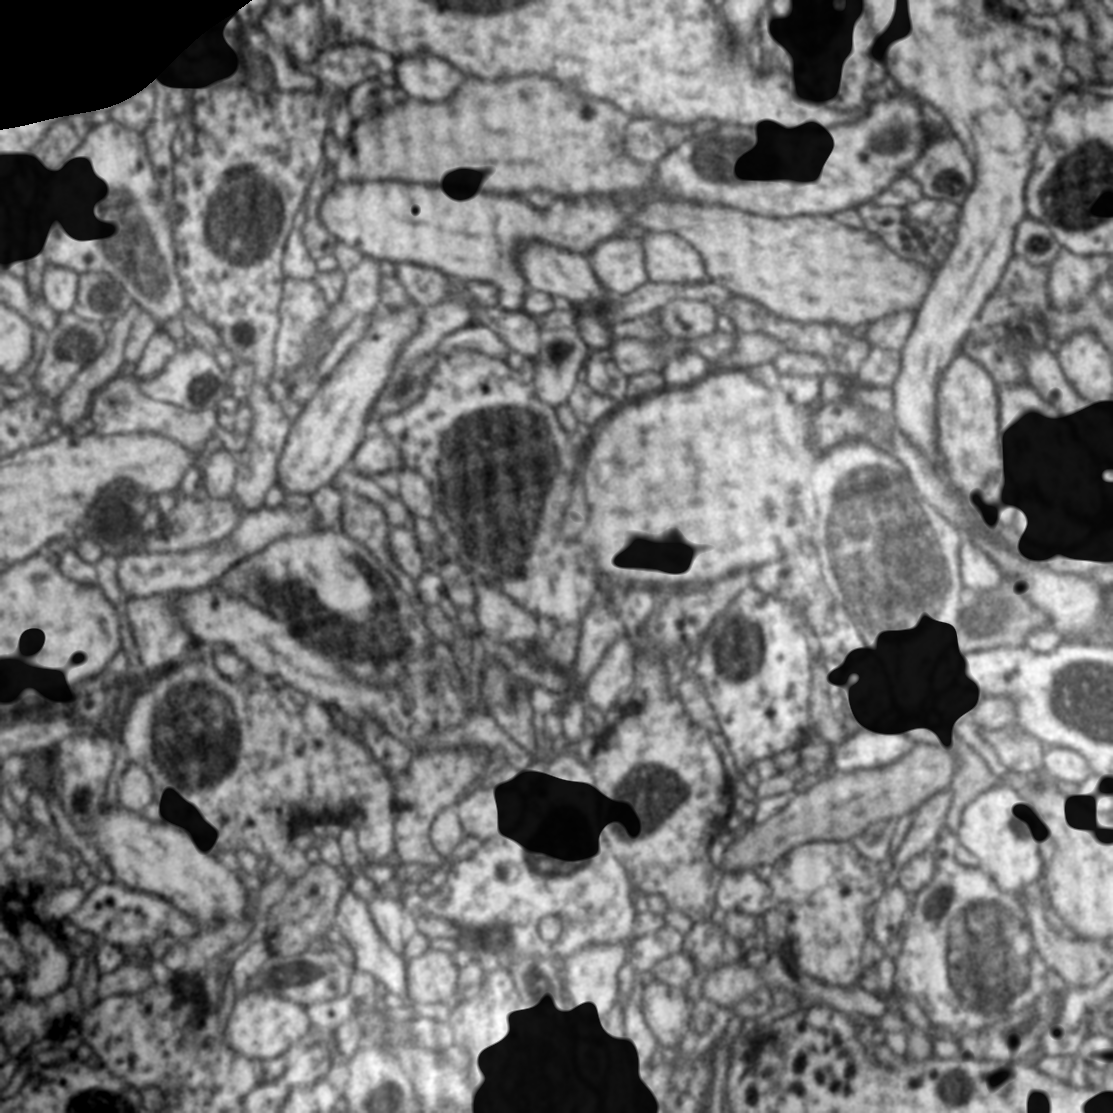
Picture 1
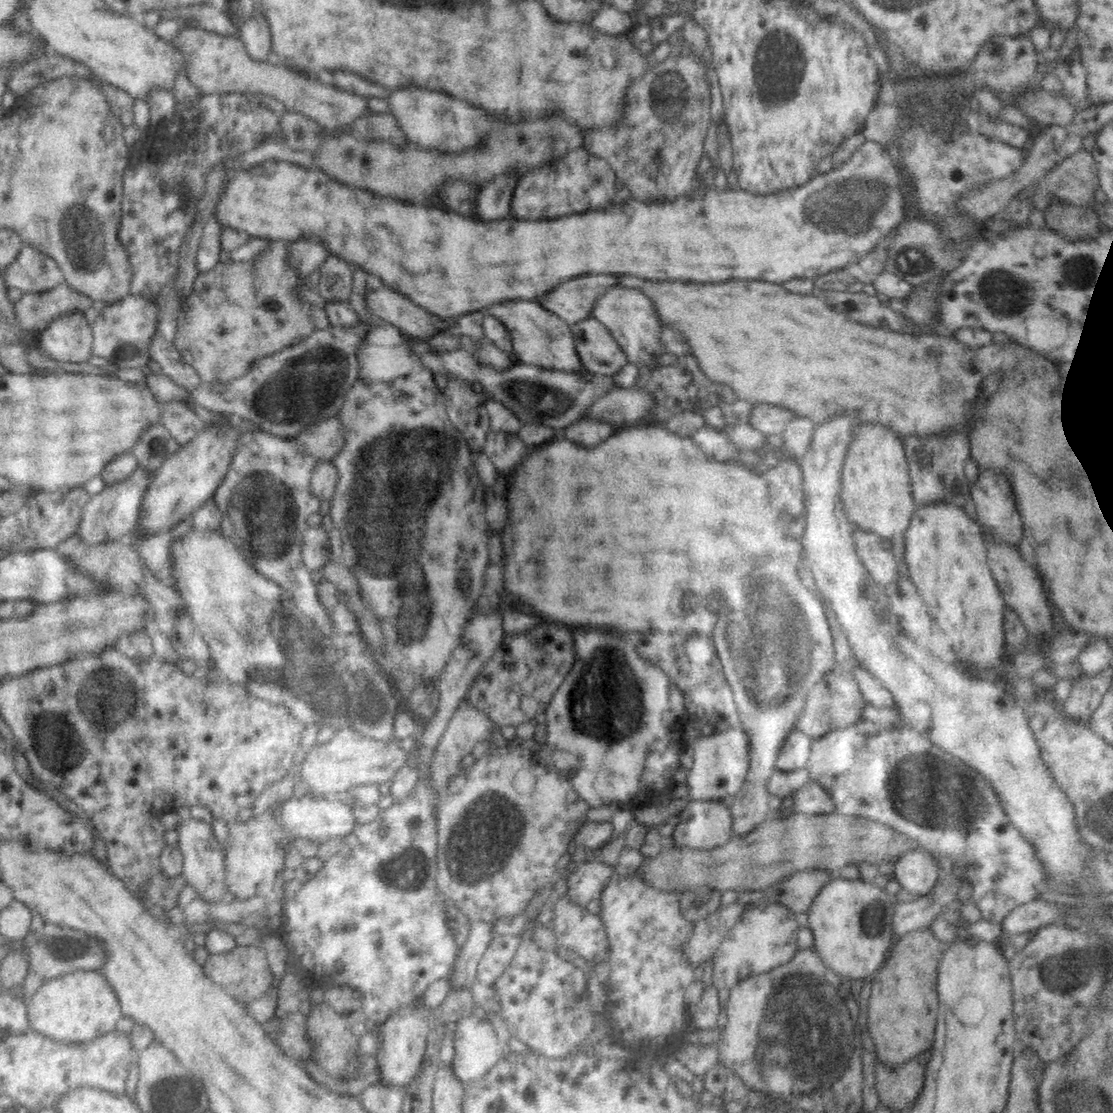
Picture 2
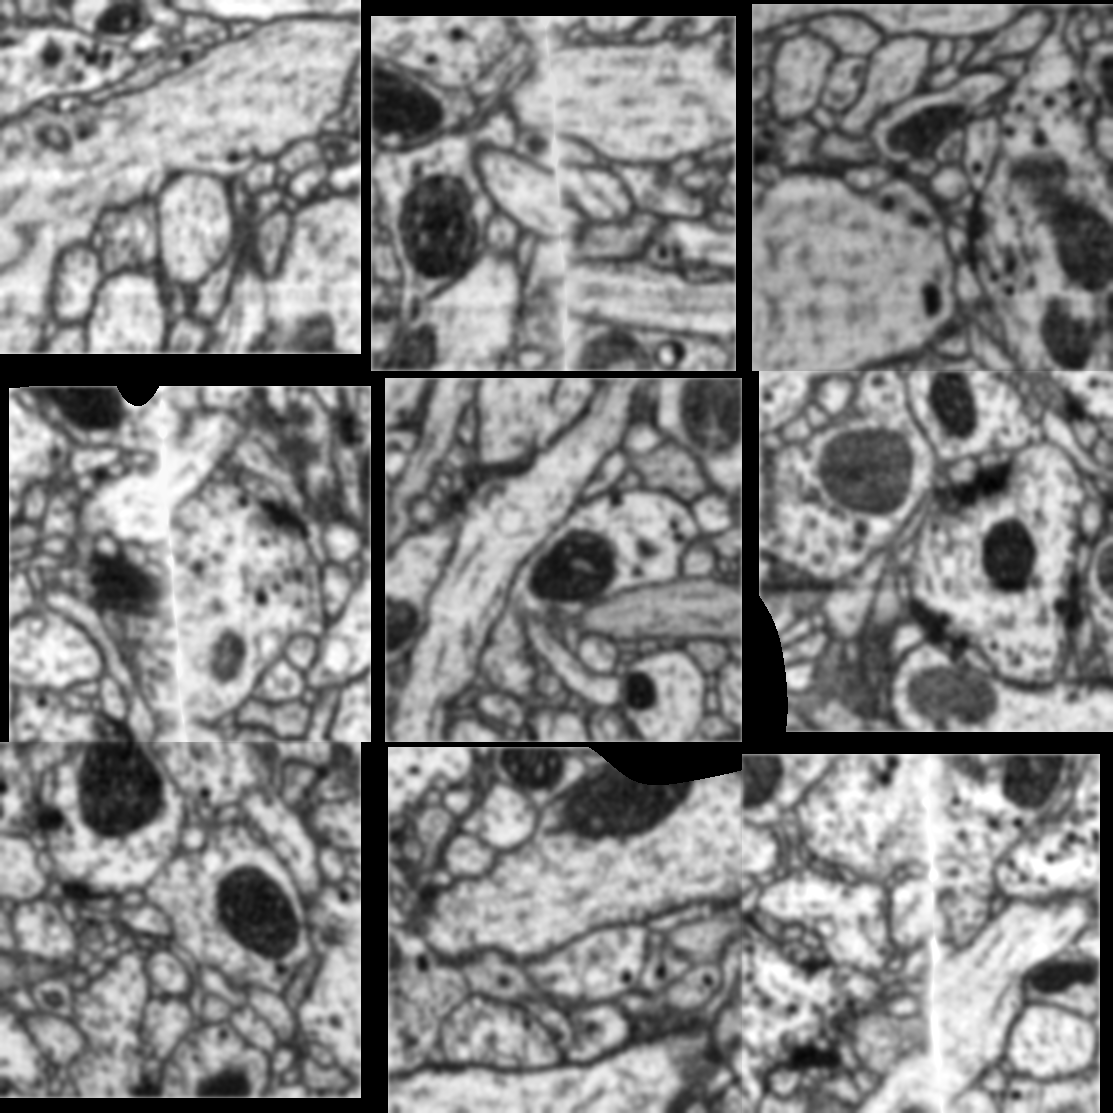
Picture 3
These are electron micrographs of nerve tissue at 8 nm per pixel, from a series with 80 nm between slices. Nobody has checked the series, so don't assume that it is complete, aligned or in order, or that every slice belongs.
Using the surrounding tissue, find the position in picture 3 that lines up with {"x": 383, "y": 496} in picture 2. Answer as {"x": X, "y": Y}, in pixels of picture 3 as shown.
{"x": 1074, "y": 203}

